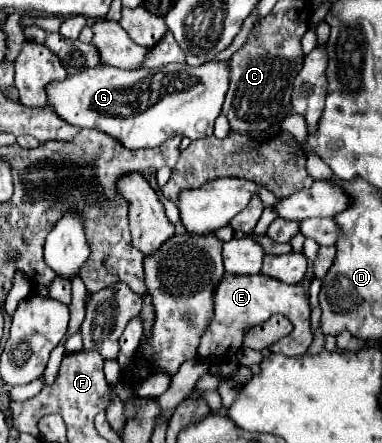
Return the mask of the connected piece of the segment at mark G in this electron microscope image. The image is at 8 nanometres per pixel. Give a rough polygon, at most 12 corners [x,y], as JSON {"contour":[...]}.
{"contour":[[227,61],[45,87],[63,121],[127,149],[213,135]]}

